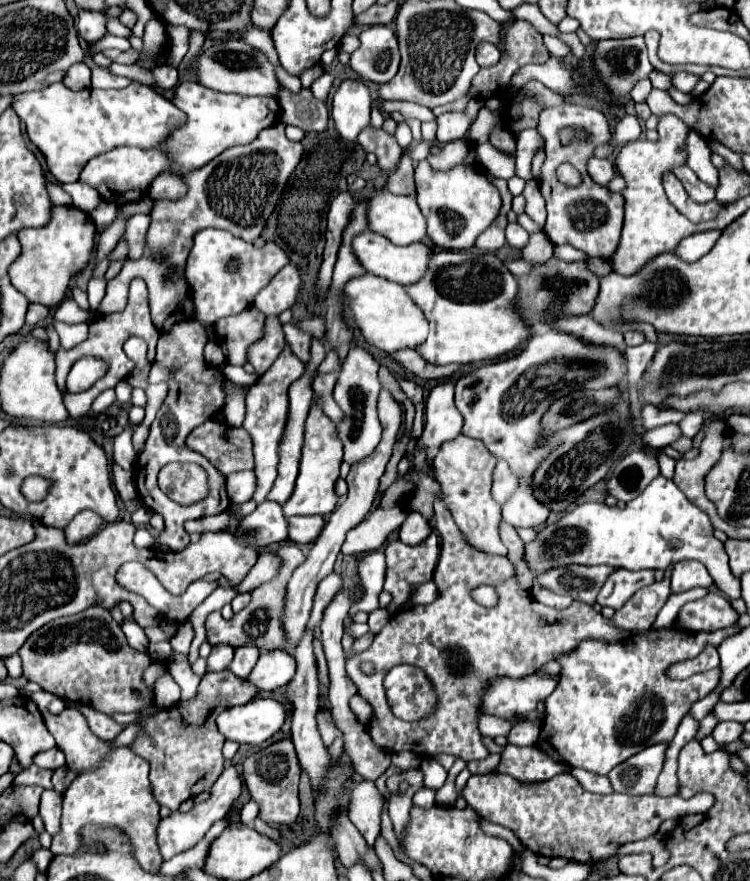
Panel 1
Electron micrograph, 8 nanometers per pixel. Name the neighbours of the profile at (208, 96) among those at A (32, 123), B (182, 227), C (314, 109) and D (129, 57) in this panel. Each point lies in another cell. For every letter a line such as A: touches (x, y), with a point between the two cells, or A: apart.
A: touches (179, 125)
B: touches (232, 147)
C: touches (280, 109)
D: apart

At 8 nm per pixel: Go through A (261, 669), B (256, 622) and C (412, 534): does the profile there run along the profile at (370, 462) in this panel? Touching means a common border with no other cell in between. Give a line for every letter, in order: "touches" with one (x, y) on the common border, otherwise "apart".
A: touches (285, 651)
B: touches (283, 603)
C: apart

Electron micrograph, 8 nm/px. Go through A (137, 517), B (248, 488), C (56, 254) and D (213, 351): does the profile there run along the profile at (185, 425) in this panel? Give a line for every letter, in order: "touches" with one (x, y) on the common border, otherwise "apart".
A: touches (148, 508)
B: touches (227, 491)
C: apart
D: touches (204, 356)

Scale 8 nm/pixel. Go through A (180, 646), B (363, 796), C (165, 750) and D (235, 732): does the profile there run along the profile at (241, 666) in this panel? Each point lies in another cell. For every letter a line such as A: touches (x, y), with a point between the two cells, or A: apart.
A: apart
B: apart
C: touches (235, 674)
D: apart

